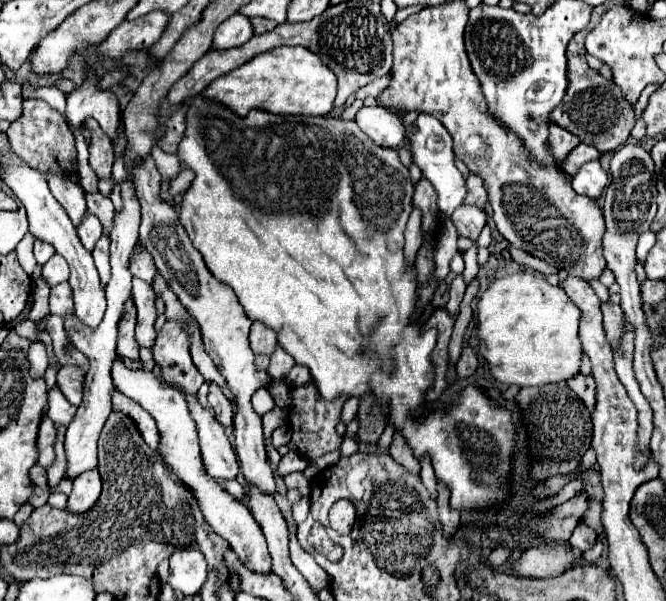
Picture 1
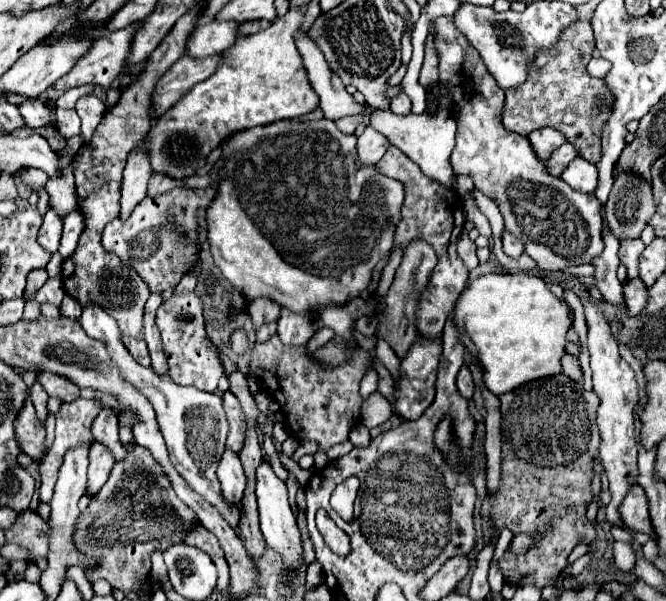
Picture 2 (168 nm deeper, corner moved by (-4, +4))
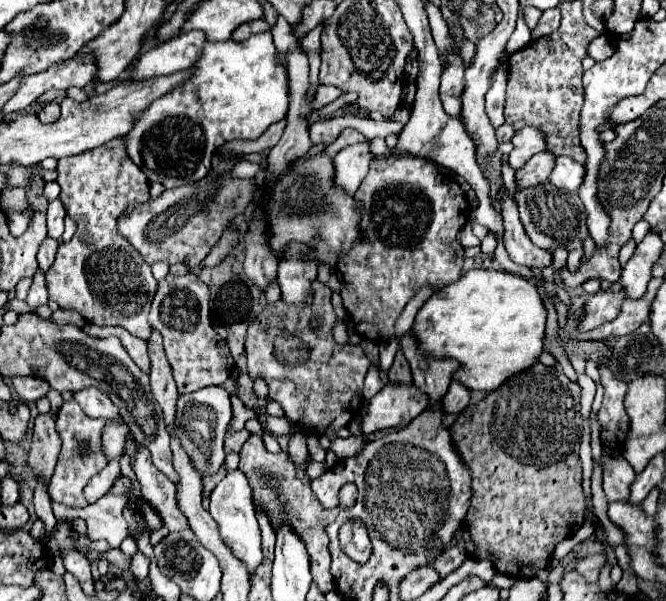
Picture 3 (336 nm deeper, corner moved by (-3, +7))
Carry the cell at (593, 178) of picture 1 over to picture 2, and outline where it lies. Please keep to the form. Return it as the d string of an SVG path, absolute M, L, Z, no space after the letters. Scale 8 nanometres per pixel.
M579 157L573 159L567 167L567 171L563 171L561 179L571 185L575 191L583 191L583 193L593 193L597 189L597 167L595 163L589 163L587 159Z

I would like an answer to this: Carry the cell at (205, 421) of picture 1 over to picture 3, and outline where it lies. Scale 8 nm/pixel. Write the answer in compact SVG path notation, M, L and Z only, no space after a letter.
M230 470L226 478L214 488L210 496L210 516L216 520L220 528L222 542L232 550L232 554L246 564L248 574L252 576L262 562L262 550L260 550L260 528L256 520L256 508L252 504L252 490L248 480L242 476L240 470Z

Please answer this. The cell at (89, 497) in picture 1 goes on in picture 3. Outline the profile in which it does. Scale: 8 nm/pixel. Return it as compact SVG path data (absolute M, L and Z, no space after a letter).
M122 418L120 420L106 420L102 442L104 442L104 452L110 456L110 460L122 454L128 432L130 430Z

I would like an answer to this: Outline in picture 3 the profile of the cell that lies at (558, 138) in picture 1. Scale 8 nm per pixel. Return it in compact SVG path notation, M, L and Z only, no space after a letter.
M530 126L518 130L512 138L512 144L514 144L514 148L510 152L508 162L514 170L522 168L534 154L542 152L546 146L546 142L542 140L542 132L538 132L536 128L530 128Z

